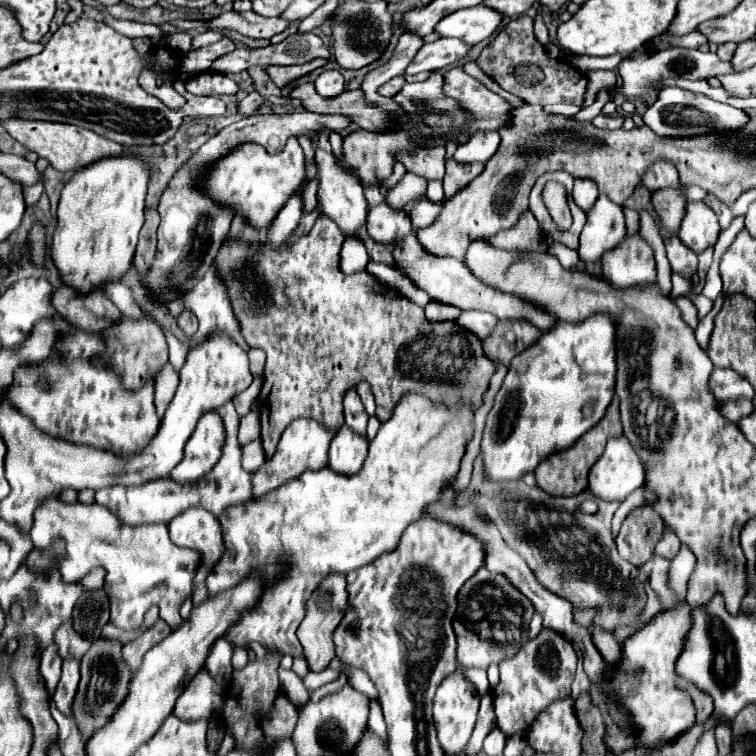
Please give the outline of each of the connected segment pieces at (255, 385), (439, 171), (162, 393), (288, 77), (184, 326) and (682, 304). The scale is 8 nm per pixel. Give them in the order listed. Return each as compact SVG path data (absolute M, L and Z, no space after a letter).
M254 379L251 385L242 393L236 395L232 402L239 416L244 416L250 412L250 408L257 396L260 395L262 380Z
M428 149L428 153L404 153L400 161L408 171L432 181L444 177L444 153L444 149Z
M168 363L168 367L164 367L164 371L158 373L156 381L156 409L158 409L158 417L162 419L174 393L176 393L178 387L178 373L172 369L172 365Z
M314 59L310 63L304 63L304 65L292 65L292 66L267 66L266 73L270 75L270 79L278 85L278 87L284 87L288 85L292 79L298 79L310 71L314 71L316 67L322 67L326 65L324 59Z
M182 311L180 315L178 315L178 327L188 335L188 337L192 337L196 331L198 331L198 319L196 315L192 313L192 311Z
M680 295L680 297L674 297L674 303L676 303L676 307L680 309L684 321L694 329L694 327L698 325L698 311L696 311L696 307L692 305L692 301Z

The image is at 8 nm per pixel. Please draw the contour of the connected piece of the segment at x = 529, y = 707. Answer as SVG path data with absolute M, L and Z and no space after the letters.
M542 629L540 635L524 645L516 657L504 659L500 663L500 683L496 689L492 689L498 727L506 735L524 735L542 709L546 709L552 701L570 697L574 671L574 645L554 629Z

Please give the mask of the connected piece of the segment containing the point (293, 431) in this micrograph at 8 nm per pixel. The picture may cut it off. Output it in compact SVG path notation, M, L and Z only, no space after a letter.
M296 419L292 421L286 431L282 433L282 439L278 441L276 453L266 459L256 471L250 473L250 481L252 481L252 493L254 497L264 495L266 491L272 491L296 477L300 477L300 473L308 471L308 469L322 469L328 463L328 445L334 437L334 429L326 429L324 425L312 421L312 419Z

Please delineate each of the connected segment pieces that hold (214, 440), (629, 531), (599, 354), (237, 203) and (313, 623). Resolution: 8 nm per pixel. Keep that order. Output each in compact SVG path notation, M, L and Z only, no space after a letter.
M216 411L204 413L204 417L200 417L196 425L196 431L186 443L184 459L176 465L176 469L172 469L170 477L178 483L198 481L220 459L224 441L226 441L226 427L222 417Z
M636 509L632 511L616 537L616 547L622 559L632 565L644 565L652 553L656 543L664 535L664 523L652 509Z
M592 315L576 325L560 321L512 359L482 437L482 461L488 481L522 479L544 457L568 449L604 417L616 379L614 323L608 315Z
M290 137L286 147L276 155L270 155L258 143L240 143L206 169L200 177L200 191L216 205L240 213L250 227L264 229L284 207L292 191L304 183L304 165L305 155L296 137Z
M332 573L332 577L324 579L316 593L308 599L308 609L306 617L300 625L298 639L304 647L304 655L308 659L308 665L312 671L322 671L328 667L328 661L334 657L334 643L332 643L332 633L340 625L342 617L348 611L348 591L346 591L346 577L340 573Z

